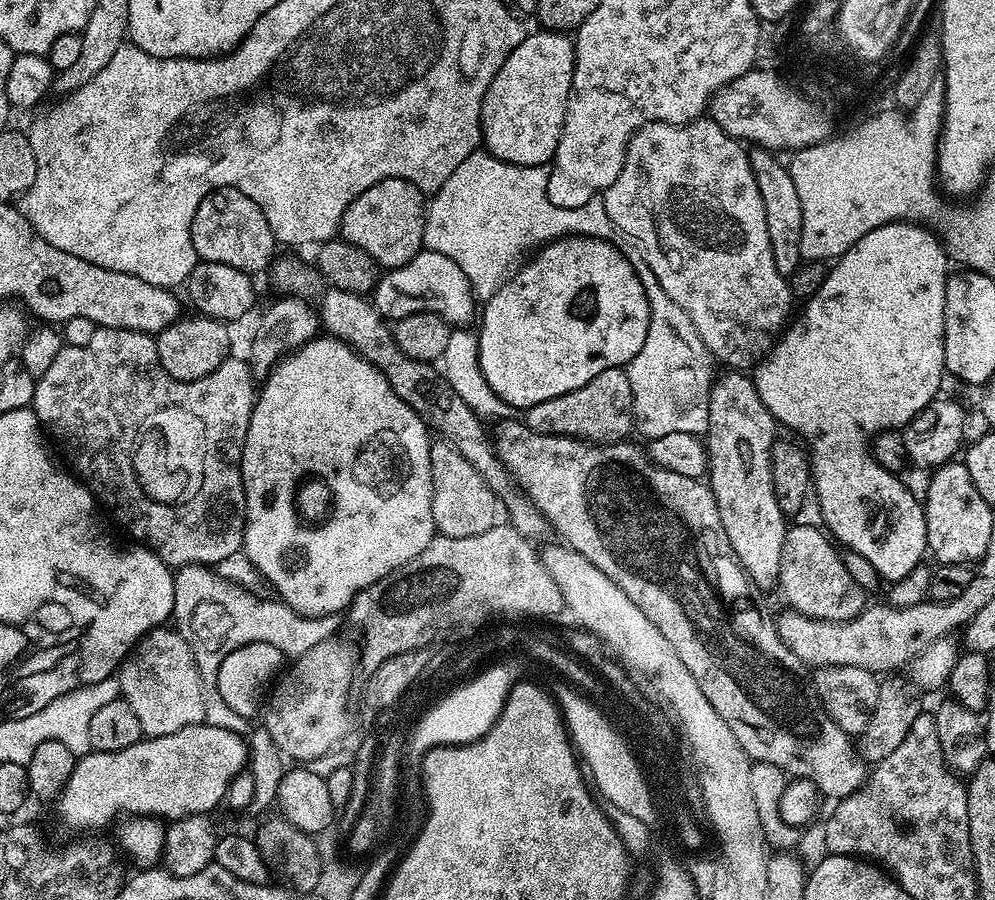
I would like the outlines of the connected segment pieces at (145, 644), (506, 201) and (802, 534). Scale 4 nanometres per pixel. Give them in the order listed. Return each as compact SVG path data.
M161 626L146 633L124 657L118 669L120 695L138 714L145 737L174 734L182 726L205 723L204 682L196 669L192 648L175 627Z
M478 150L470 154L470 158L466 158L466 162L462 162L462 166L458 166L458 170L446 178L446 182L442 182L438 191L431 193L424 213L424 248L430 252L446 254L446 258L453 260L461 268L462 274L466 274L477 301L487 302L512 277L512 273L525 263L529 253L553 240L561 240L564 236L613 239L614 229L610 214L606 214L603 199L588 200L577 208L559 208L548 197L548 176L544 172L547 171L543 164L507 164L486 150Z
M794 523L789 527L782 542L778 588L784 591L785 605L791 611L806 614L811 620L849 620L864 611L866 593L842 566L840 553L823 527Z

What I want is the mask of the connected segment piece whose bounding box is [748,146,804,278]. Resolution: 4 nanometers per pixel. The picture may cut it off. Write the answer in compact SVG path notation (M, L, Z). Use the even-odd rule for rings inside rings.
M753 147L748 152L750 166L754 170L754 180L758 182L758 190L762 194L762 206L766 210L766 234L770 234L770 254L774 254L774 266L778 266L778 274L791 278L794 270L804 260L802 254L802 201L798 199L798 190L794 187L794 178L790 178L785 161L779 160L775 151Z

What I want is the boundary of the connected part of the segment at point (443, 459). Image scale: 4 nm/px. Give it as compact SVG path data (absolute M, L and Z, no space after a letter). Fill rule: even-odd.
M433 441L430 452L432 500L431 513L437 533L450 538L481 535L497 523L500 504L478 470L451 443Z

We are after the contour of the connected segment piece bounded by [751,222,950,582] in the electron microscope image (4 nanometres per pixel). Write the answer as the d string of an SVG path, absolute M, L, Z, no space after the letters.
M897 222L894 224L883 224L882 226L878 226L878 230L870 230L870 234L866 234L866 238L858 238L858 242L854 242L854 246L850 246L850 250L846 250L846 254L842 254L835 263L829 267L828 276L822 282L822 286L818 290L818 294L814 294L803 305L804 317L801 318L800 324L795 324L795 322L789 323L787 327L785 327L780 339L773 344L772 351L756 365L754 371L751 373L754 386L758 390L758 398L762 398L762 402L766 406L766 410L770 410L772 419L776 421L777 425L784 427L785 424L790 431L797 432L797 434L792 434L799 437L801 441L808 440L809 445L807 444L807 447L810 449L810 467L812 470L810 484L814 489L814 496L817 496L817 498L820 499L820 516L824 519L824 521L822 521L823 527L827 529L830 533L831 539L835 541L837 545L854 550L858 554L862 554L862 558L866 558L866 562L870 562L870 566L874 566L874 570L878 570L878 574L888 582L895 582L902 578L906 578L906 574L910 574L910 570L921 567L923 560L920 559L922 559L923 556L926 556L926 553L928 552L928 543L926 542L926 518L924 517L923 503L918 499L918 496L915 496L915 494L912 493L902 481L900 481L901 477L899 475L889 474L885 468L880 467L880 463L875 460L870 451L870 441L875 433L903 429L919 414L919 412L921 412L921 410L924 409L925 406L931 402L931 400L937 399L939 392L936 391L940 388L940 375L943 377L946 372L944 366L944 311L946 310L946 286L948 285L948 277L950 275L950 269L948 269L948 264L950 265L950 256L946 251L945 245L942 243L941 237L937 235L935 231L932 233L928 228L931 227L925 226L920 222Z

